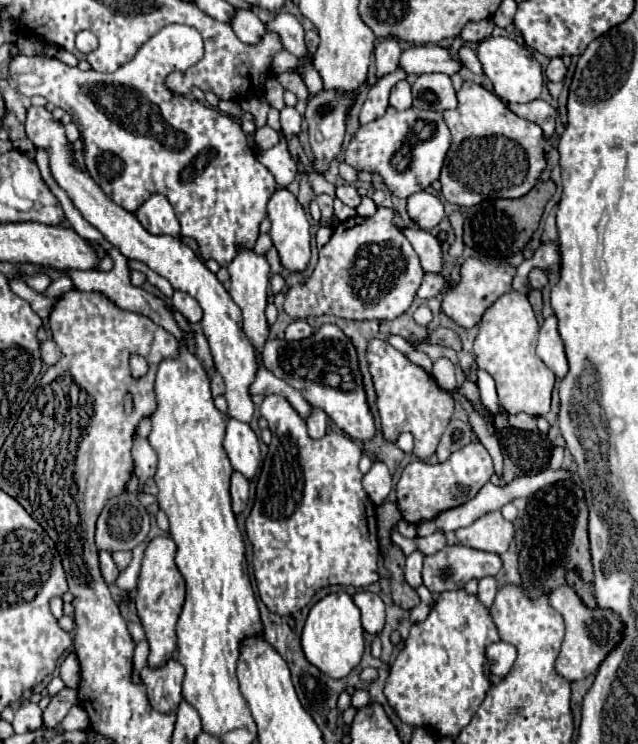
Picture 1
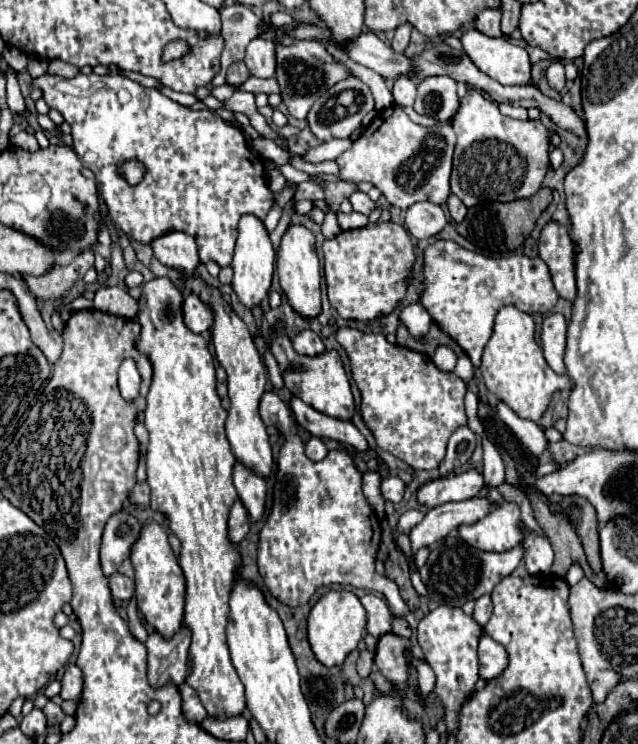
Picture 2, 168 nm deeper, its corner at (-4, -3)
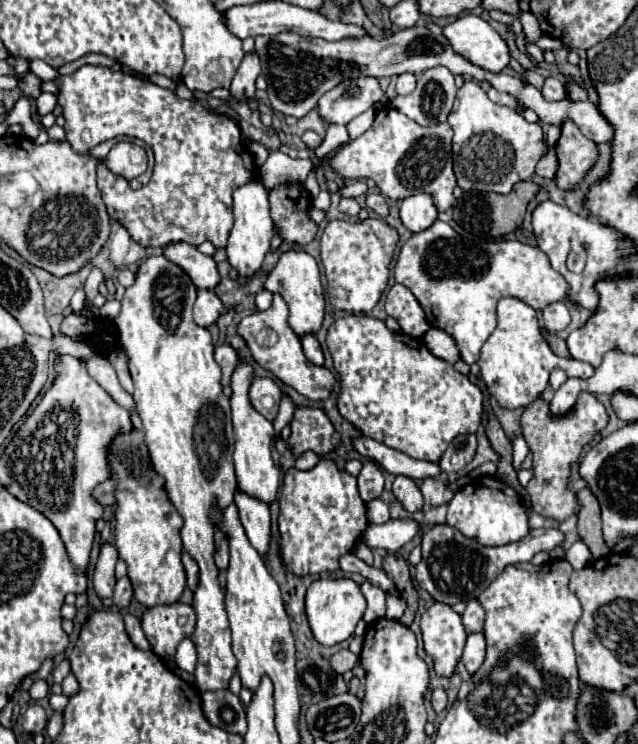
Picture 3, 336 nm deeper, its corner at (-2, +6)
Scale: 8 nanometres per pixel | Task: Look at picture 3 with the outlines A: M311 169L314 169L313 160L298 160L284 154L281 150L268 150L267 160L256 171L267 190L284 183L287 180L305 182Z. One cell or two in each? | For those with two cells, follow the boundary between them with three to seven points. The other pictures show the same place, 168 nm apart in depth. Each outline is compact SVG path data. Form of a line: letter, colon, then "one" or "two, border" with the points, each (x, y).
A: one

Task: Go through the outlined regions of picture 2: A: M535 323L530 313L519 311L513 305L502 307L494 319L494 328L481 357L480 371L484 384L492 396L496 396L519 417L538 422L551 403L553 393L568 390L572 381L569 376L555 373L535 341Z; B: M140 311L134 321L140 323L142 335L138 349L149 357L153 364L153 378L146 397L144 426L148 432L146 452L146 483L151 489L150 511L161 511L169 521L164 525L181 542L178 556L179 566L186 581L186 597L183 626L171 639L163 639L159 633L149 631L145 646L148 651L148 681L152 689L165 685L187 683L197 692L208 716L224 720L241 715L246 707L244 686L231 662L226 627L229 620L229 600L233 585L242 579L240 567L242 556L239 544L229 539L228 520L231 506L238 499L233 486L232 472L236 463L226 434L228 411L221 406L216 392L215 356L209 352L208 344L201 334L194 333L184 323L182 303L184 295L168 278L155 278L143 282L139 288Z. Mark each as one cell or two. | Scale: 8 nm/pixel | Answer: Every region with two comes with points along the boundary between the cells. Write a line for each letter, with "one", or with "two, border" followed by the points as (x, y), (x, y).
A: one
B: two, border (183, 626), (190, 633), (189, 646), (187, 648), (188, 671), (184, 681)

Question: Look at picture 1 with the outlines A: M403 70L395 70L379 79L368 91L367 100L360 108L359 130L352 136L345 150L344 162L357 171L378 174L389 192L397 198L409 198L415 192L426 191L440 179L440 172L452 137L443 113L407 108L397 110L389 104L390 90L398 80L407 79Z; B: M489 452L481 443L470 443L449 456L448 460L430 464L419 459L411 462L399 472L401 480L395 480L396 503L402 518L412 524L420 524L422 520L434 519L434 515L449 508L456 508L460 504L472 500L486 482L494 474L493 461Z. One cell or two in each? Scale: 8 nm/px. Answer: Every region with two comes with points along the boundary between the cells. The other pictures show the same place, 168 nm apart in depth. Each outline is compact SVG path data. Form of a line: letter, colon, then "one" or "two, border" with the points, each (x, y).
A: two, border (389, 104), (379, 117), (360, 125)
B: one

